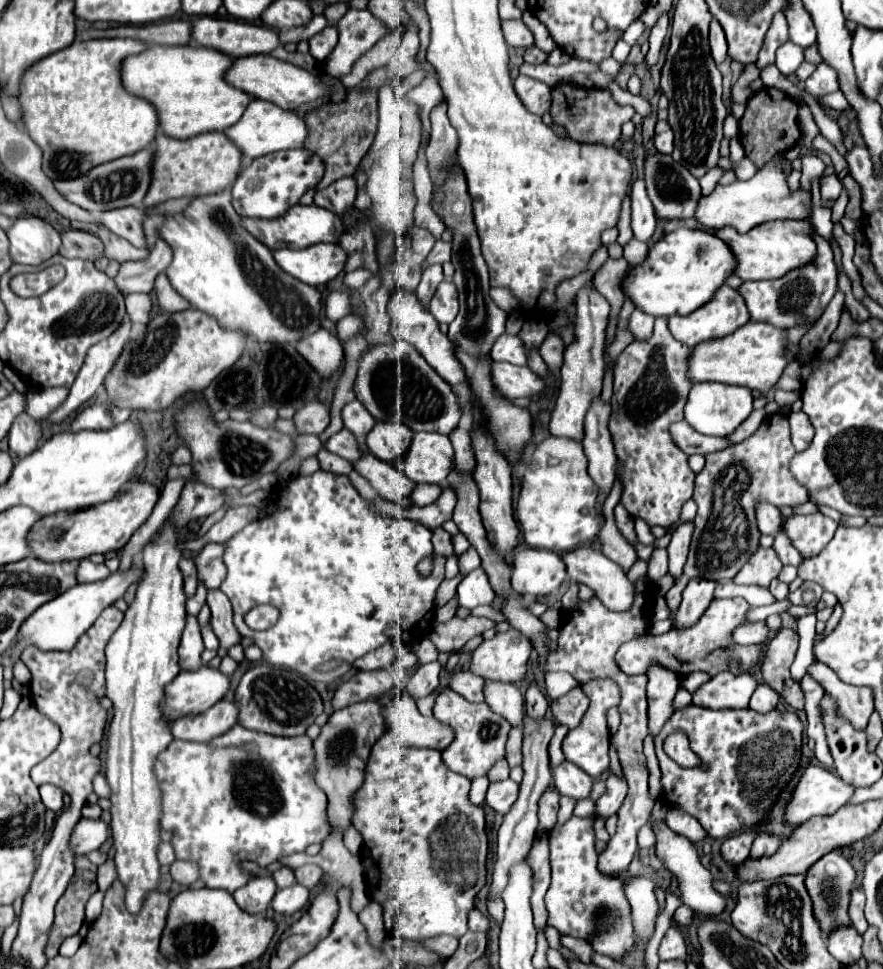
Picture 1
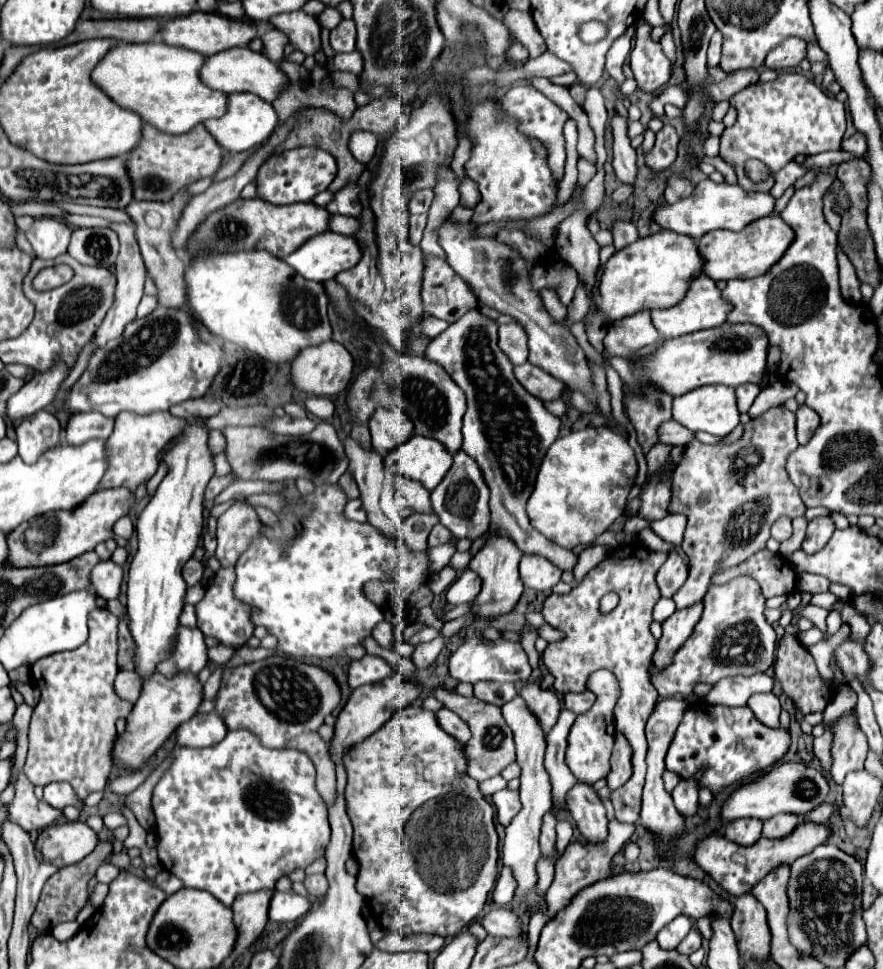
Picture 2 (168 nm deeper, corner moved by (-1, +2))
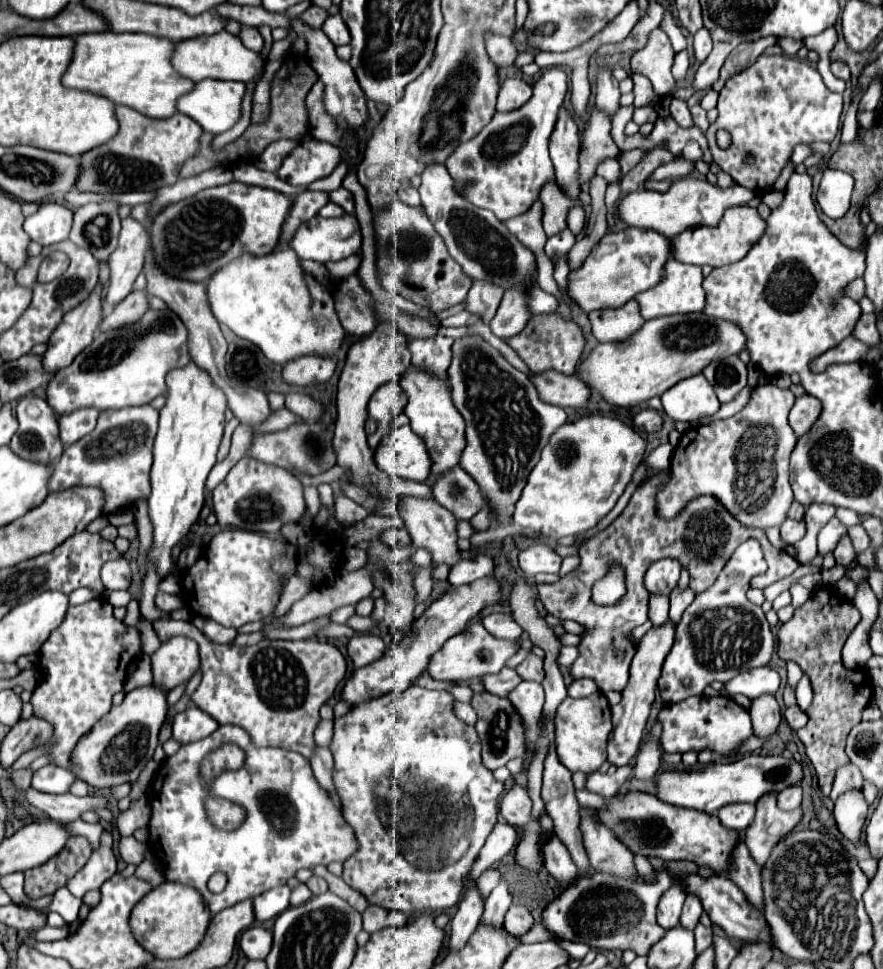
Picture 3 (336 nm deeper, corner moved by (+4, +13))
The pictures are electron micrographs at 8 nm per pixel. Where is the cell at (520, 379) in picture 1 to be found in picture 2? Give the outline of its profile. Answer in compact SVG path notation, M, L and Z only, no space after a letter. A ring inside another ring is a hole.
M530 362L514 366L514 376L532 396L536 396L542 402L564 396L564 390L566 390L564 382L560 382L554 376L550 376L548 372L532 366Z

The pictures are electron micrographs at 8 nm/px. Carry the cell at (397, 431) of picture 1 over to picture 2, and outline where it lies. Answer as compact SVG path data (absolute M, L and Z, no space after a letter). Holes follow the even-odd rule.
M378 408L372 414L368 426L372 436L372 448L382 456L386 456L392 448L400 446L404 440L410 440L414 430L410 418L400 408Z

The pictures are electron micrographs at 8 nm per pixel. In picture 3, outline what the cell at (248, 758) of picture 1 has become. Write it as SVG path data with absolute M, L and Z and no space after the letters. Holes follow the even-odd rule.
M219 725L219 729L213 731L209 737L181 745L181 749L161 765L157 779L153 783L153 795L151 795L149 847L155 853L155 859L161 863L165 879L173 881L173 883L181 883L181 885L191 885L193 889L197 889L203 895L203 899L207 901L211 913L215 915L239 901L251 899L273 887L285 885L285 881L289 877L295 877L295 873L303 867L329 865L333 861L343 863L343 861L347 861L347 857L351 857L357 851L359 843L357 843L353 829L343 819L341 811L335 807L331 797L327 797L327 793L323 793L323 787L315 781L311 765L303 755L299 755L295 751L287 751L287 749L255 747L251 743L251 737L237 725ZM223 741L237 743L247 753L247 761L241 771L221 773L211 783L211 789L215 795L227 795L229 801L235 801L247 809L245 823L237 831L229 831L229 833L219 831L209 823L205 809L203 809L205 791L203 791L203 783L199 779L199 765L201 765L203 757L211 749L219 747ZM217 871L227 875L227 887L221 893L211 893L207 889L207 879Z

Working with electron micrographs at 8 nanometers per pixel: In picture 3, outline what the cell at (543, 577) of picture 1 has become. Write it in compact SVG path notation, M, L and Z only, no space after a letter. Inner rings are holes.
M531 545L519 553L519 567L527 577L535 577L537 573L557 573L561 561L561 555L547 545Z

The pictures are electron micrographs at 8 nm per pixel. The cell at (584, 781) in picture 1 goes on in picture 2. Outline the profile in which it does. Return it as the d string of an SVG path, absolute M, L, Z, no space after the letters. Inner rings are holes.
M576 782L572 792L568 792L568 810L578 830L586 836L588 842L598 844L606 838L608 834L606 810L592 786Z

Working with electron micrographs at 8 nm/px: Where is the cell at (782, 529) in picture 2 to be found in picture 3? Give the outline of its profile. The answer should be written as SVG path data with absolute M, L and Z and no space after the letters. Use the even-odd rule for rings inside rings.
M787 519L783 525L781 525L781 537L785 543L793 545L797 541L803 539L805 535L805 521L793 521L793 519Z

